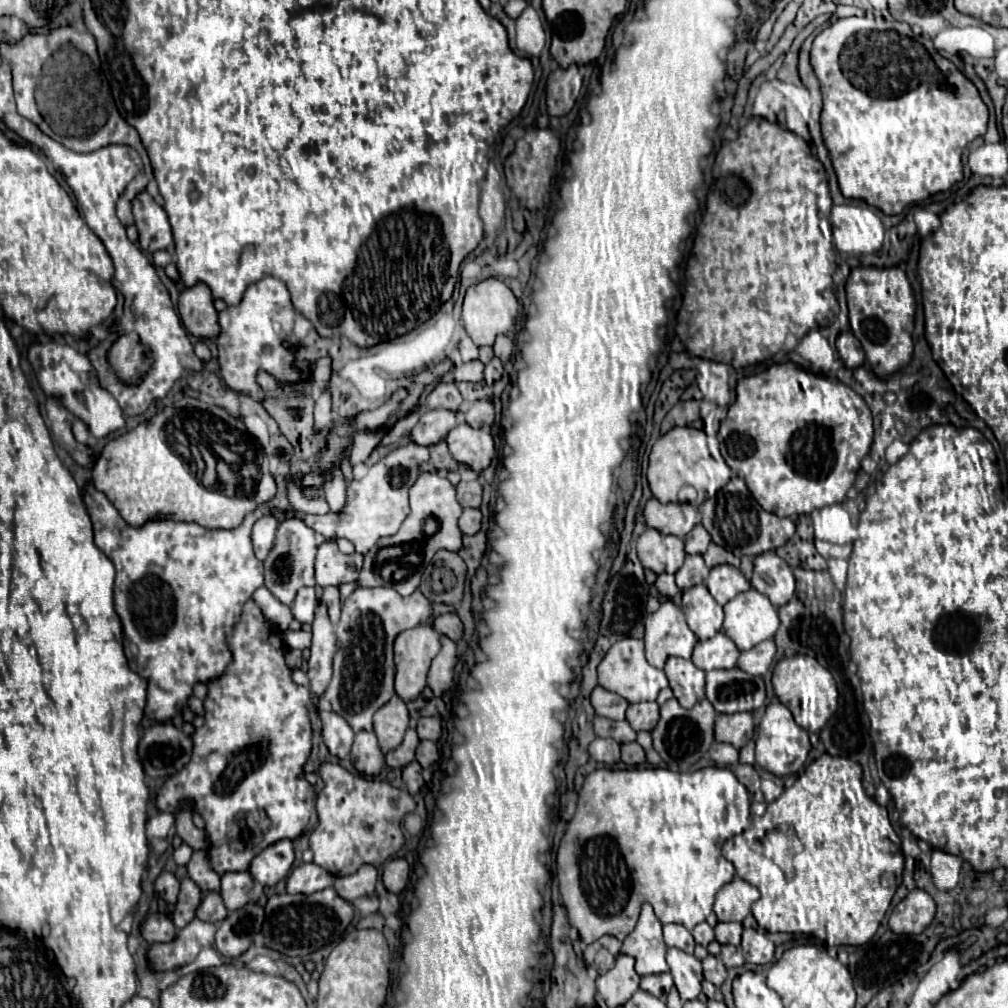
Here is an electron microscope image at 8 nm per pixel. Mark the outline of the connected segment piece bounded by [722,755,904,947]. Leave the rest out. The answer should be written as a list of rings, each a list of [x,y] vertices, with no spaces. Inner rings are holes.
[[[820,755],[818,759],[814,759],[806,769],[804,773],[796,779],[796,783],[788,789],[784,789],[784,793],[774,801],[774,803],[768,803],[768,809],[766,809],[766,814],[760,817],[761,823],[763,823],[763,837],[777,827],[787,826],[794,827],[800,843],[804,845],[804,851],[802,853],[796,853],[796,865],[794,865],[794,877],[792,879],[786,879],[784,877],[783,871],[778,869],[778,866],[773,863],[773,861],[765,861],[760,850],[762,849],[760,844],[762,844],[762,839],[757,839],[754,834],[754,838],[748,839],[747,834],[743,832],[740,835],[734,836],[732,839],[726,841],[722,847],[722,853],[726,859],[730,859],[736,867],[736,875],[744,881],[748,881],[750,885],[754,885],[758,891],[760,891],[760,899],[752,905],[752,913],[758,921],[760,927],[764,927],[766,931],[770,933],[806,933],[806,935],[814,935],[818,937],[826,946],[834,947],[838,945],[864,945],[878,929],[884,913],[888,911],[890,907],[890,901],[892,901],[892,895],[894,891],[898,889],[898,885],[902,883],[902,871],[904,871],[904,855],[902,855],[902,849],[900,849],[900,837],[894,833],[890,821],[888,821],[888,811],[886,807],[878,805],[874,799],[870,799],[862,787],[862,767],[860,763],[856,761],[850,761],[850,759],[844,759],[844,757],[832,757],[832,755]]]

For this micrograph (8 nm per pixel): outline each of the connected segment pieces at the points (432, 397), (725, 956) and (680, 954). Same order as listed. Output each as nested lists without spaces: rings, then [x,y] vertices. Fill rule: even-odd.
[[[440,383],[434,387],[432,393],[426,397],[426,407],[428,409],[448,409],[448,411],[458,411],[462,405],[462,395],[458,393],[454,383]]]
[[[722,945],[722,961],[728,969],[736,967],[736,965],[744,965],[744,957],[742,957],[742,951],[740,947],[734,947],[734,945]]]
[[[668,949],[666,961],[670,965],[670,973],[674,977],[674,985],[680,993],[682,1001],[696,999],[702,991],[702,965],[694,955],[688,955],[680,949]]]

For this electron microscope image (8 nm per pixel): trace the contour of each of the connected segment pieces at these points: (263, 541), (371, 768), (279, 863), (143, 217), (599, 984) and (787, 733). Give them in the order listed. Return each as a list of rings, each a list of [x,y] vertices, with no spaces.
[[[268,513],[256,521],[252,529],[252,543],[254,543],[254,553],[258,559],[266,559],[266,555],[274,547],[276,527],[278,527],[278,521]]]
[[[360,731],[356,733],[354,745],[352,745],[352,753],[354,759],[354,767],[358,773],[362,775],[378,775],[382,765],[384,765],[384,753],[378,747],[378,739],[372,731]]]
[[[278,841],[252,859],[248,873],[254,877],[254,881],[262,885],[276,885],[290,873],[292,863],[294,863],[292,841]]]
[[[140,191],[136,199],[132,201],[132,215],[134,215],[134,225],[138,229],[138,243],[144,253],[154,253],[154,265],[166,267],[170,263],[170,255],[166,249],[172,245],[172,231],[168,223],[168,215],[162,207],[154,203],[150,193]]]
[[[618,955],[616,965],[596,979],[596,989],[608,1007],[624,1005],[638,991],[640,975],[634,971],[634,959]]]
[[[770,703],[766,707],[766,713],[760,721],[760,727],[758,727],[758,739],[756,739],[756,763],[778,775],[778,777],[784,777],[784,775],[792,775],[796,773],[798,769],[804,766],[804,761],[810,753],[810,741],[808,741],[808,733],[796,725],[796,721],[792,719],[792,713],[786,705],[782,703]]]

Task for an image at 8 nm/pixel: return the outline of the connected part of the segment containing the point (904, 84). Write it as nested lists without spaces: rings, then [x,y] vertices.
[[[852,17],[838,19],[826,27],[814,39],[810,59],[824,97],[820,117],[822,137],[844,197],[862,199],[886,215],[898,215],[906,205],[946,191],[964,179],[962,151],[970,141],[986,133],[988,107],[980,99],[976,85],[966,79],[952,61],[940,57],[934,49],[928,53],[922,43],[896,31],[866,27],[852,35]]]

